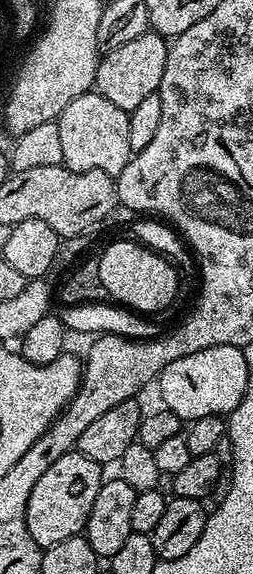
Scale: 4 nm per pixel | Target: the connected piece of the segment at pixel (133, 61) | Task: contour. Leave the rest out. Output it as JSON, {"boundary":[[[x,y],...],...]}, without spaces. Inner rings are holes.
{"boundary":[[[147,32],[120,44],[120,48],[105,51],[98,59],[98,71],[94,85],[97,93],[103,94],[116,108],[129,112],[141,104],[146,97],[157,94],[160,80],[164,76],[164,64],[168,60],[170,47],[161,34]]]}

